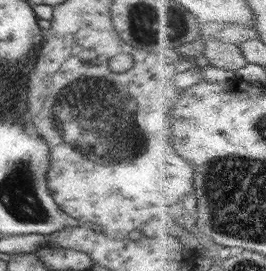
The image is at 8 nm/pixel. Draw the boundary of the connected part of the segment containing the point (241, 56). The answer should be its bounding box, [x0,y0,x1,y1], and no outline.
[206,38,249,76]

